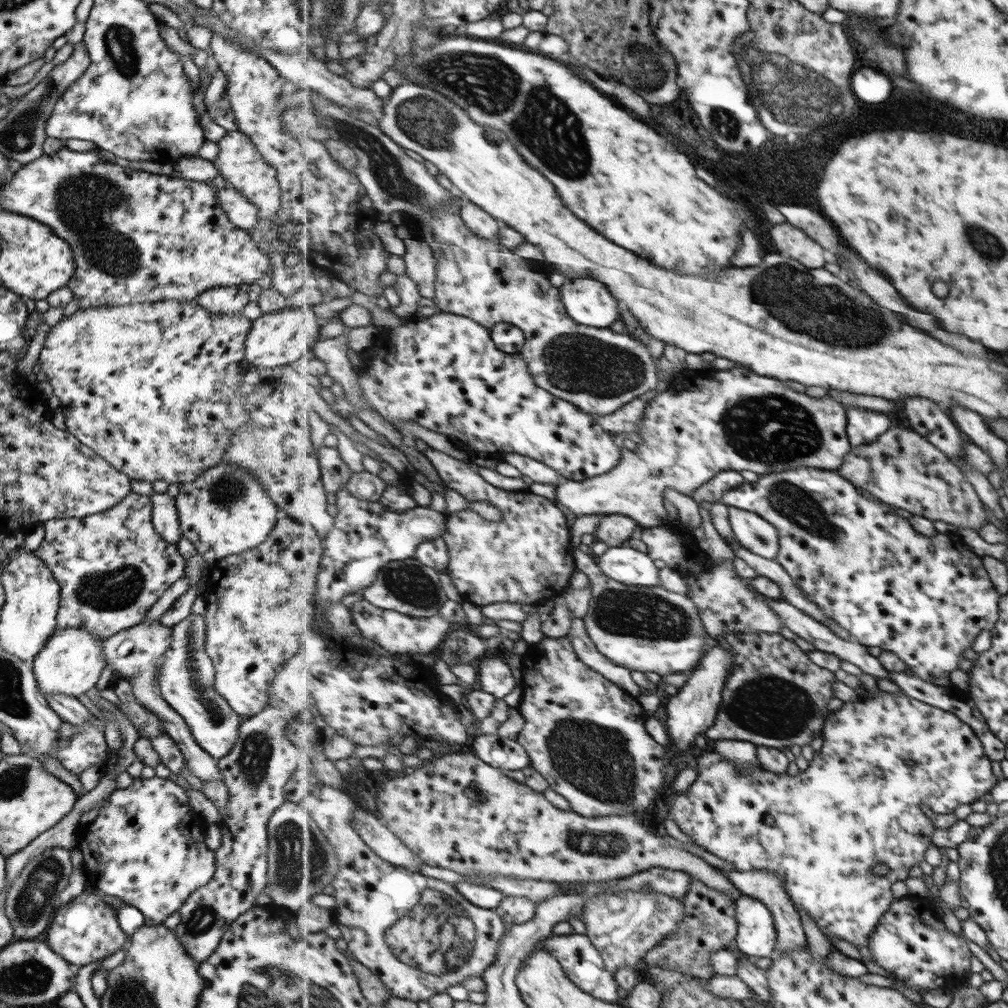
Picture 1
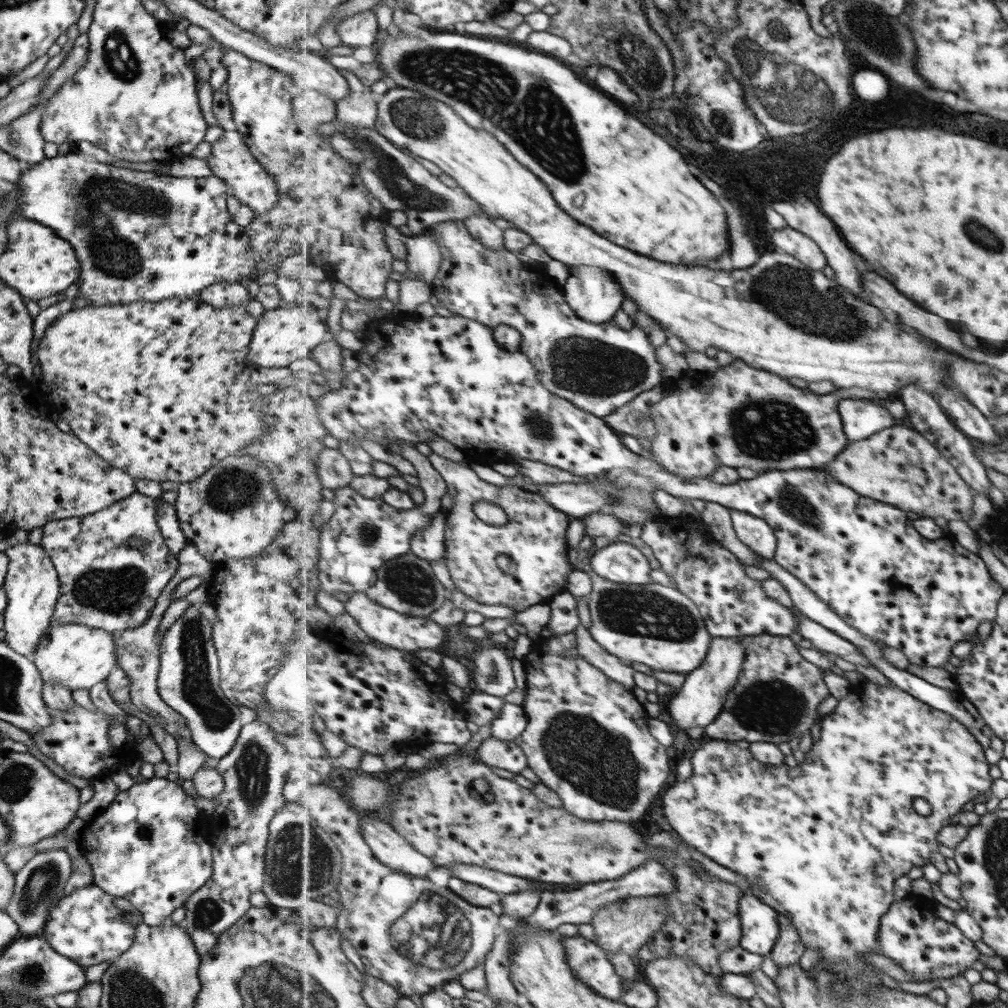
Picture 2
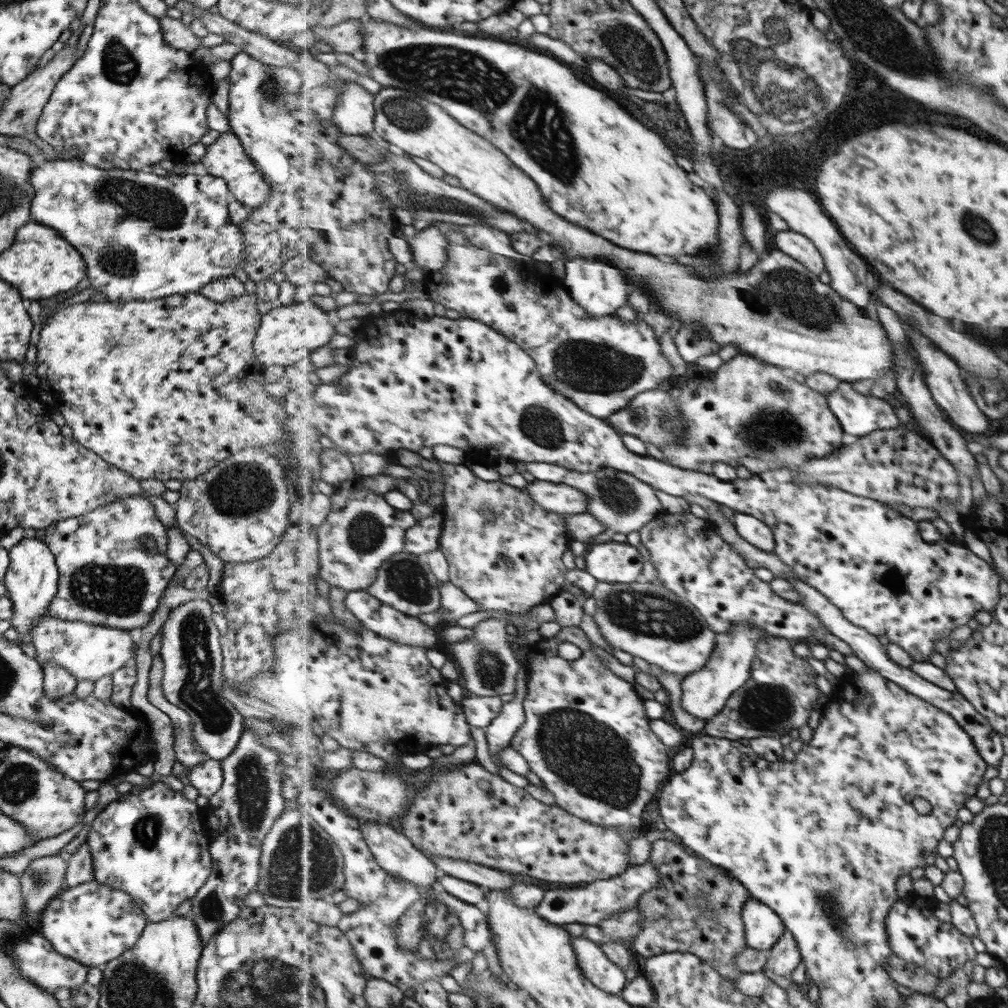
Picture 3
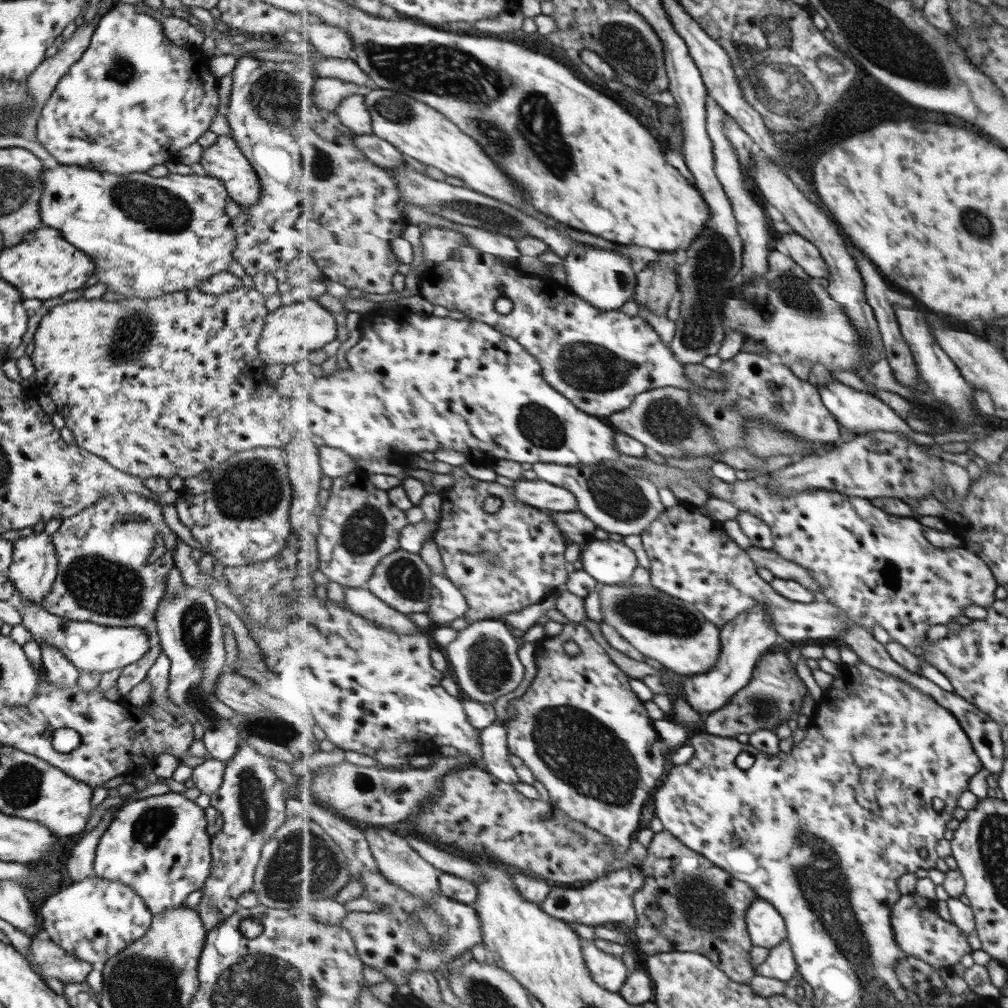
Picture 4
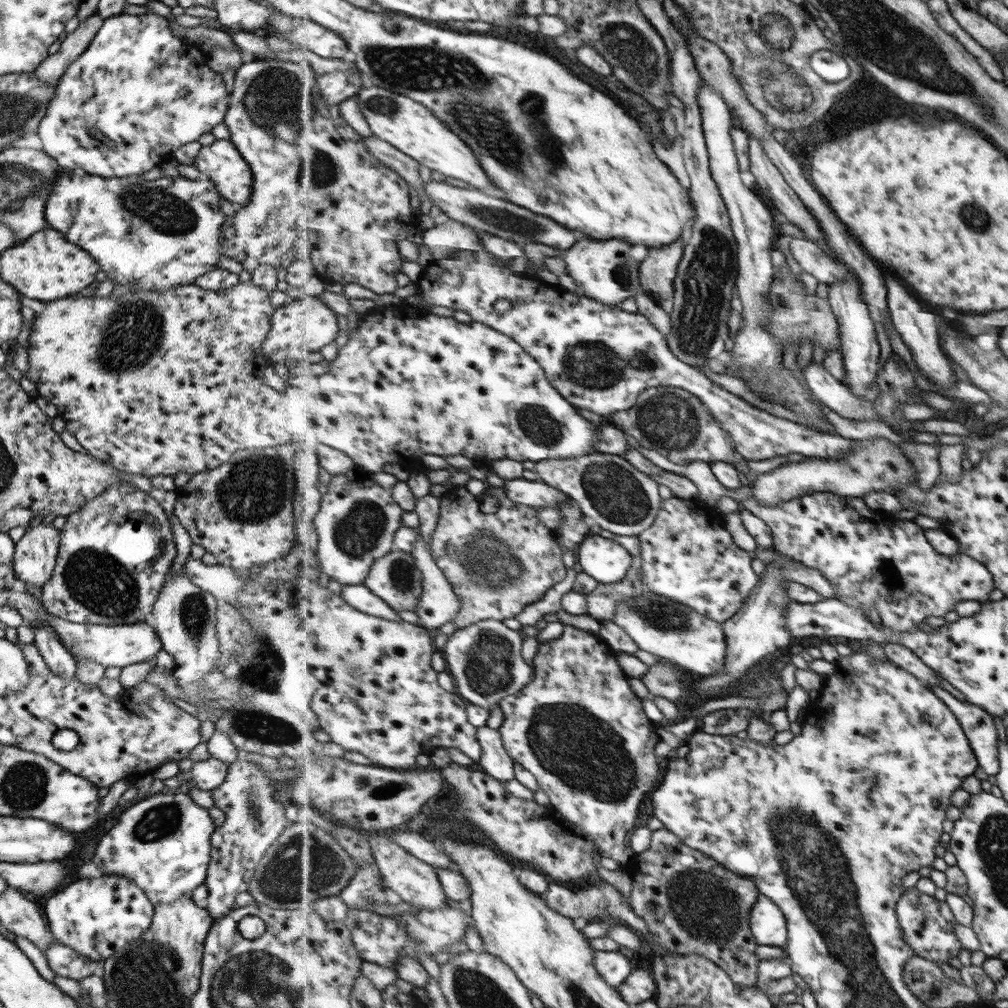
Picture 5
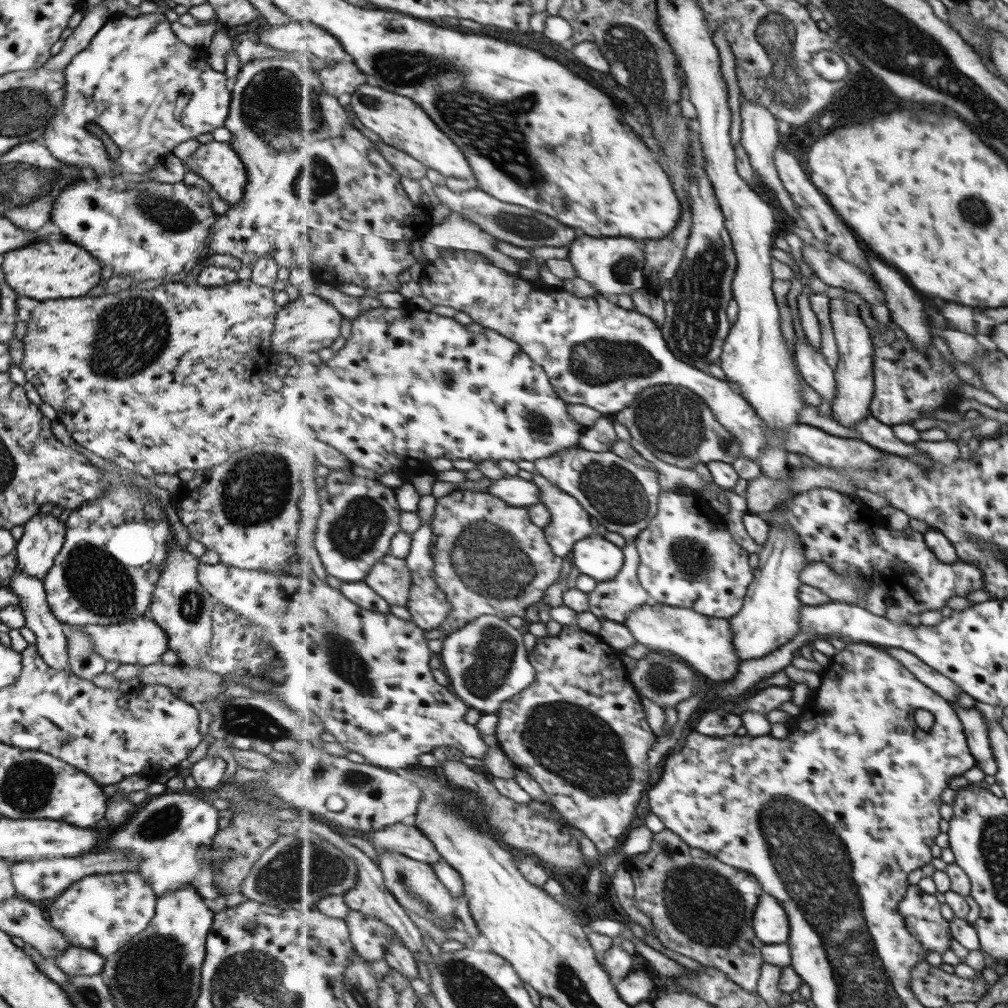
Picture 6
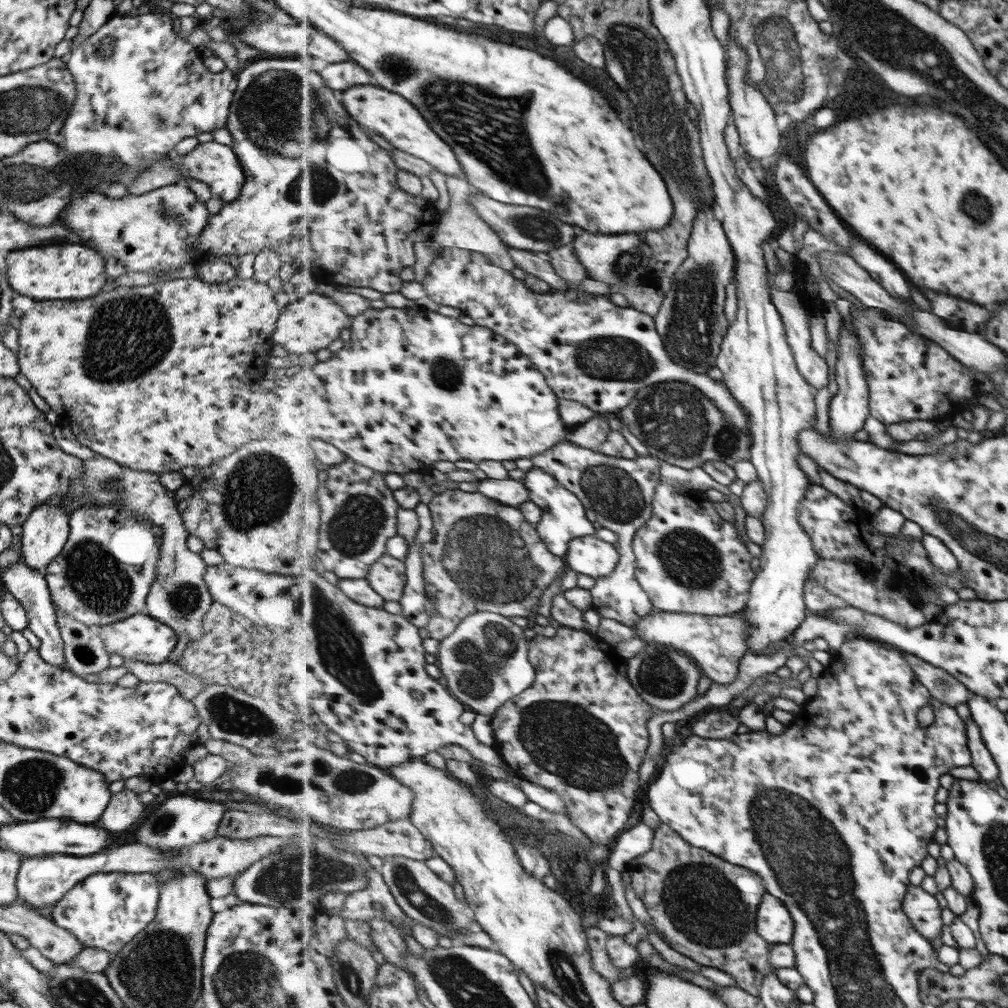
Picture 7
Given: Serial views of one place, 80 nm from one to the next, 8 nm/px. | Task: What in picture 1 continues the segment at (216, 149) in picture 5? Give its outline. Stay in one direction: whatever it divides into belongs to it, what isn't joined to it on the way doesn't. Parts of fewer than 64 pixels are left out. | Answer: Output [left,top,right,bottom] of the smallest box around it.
[211,131,282,220]

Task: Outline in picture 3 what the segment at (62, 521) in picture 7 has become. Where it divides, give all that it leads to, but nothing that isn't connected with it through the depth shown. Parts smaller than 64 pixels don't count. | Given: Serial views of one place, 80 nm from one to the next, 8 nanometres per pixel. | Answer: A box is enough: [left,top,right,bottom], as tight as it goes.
[3,537,58,644]

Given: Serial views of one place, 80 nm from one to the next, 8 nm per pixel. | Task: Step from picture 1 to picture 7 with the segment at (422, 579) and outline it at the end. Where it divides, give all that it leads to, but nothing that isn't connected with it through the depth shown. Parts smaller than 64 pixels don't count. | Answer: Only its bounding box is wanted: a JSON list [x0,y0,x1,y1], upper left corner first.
[366,554,408,602]

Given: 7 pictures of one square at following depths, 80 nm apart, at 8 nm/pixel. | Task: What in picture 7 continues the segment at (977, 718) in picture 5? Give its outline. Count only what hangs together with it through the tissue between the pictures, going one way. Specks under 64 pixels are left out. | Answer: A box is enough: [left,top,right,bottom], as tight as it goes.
[965,717,998,782]

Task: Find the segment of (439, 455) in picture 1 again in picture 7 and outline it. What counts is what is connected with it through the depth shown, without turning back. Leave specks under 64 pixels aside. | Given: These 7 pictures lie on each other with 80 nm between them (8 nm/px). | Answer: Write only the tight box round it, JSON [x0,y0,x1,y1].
[422,488,566,642]

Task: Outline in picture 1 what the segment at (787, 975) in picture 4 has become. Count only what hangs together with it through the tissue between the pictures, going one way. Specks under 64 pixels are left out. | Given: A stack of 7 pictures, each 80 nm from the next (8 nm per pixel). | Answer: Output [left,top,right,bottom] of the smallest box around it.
[718,868,807,956]

